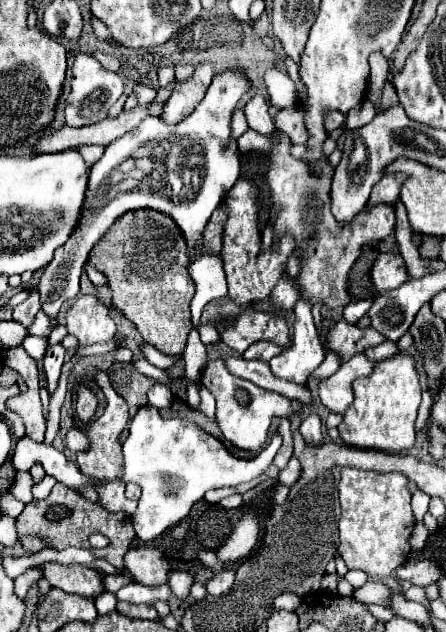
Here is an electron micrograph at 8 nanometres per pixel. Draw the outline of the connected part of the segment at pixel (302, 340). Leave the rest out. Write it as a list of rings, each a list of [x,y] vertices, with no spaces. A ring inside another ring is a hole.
[[[298,298],[292,310],[296,316],[294,346],[282,350],[282,354],[274,356],[268,364],[274,376],[290,380],[290,382],[308,384],[310,374],[324,360],[324,350],[322,350],[320,336],[314,326],[312,304],[306,298]]]

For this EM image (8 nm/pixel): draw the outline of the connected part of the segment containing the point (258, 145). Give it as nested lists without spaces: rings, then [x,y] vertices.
[[[248,129],[238,139],[238,148],[241,153],[251,152],[252,150],[270,151],[270,141],[277,134],[274,130],[271,134],[260,134],[252,129]]]

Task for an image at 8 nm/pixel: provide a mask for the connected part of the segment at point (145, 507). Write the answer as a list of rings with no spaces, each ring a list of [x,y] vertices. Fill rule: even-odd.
[[[152,406],[140,408],[130,422],[130,434],[124,442],[124,480],[142,486],[138,510],[134,512],[132,520],[136,536],[142,540],[154,540],[166,528],[186,518],[190,508],[202,500],[208,490],[238,486],[260,476],[272,464],[280,444],[280,434],[274,434],[260,454],[240,460],[232,456],[220,440],[200,430],[194,422],[164,418]]]

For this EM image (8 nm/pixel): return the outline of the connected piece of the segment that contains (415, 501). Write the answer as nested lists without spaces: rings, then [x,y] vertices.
[[[416,488],[416,490],[412,492],[412,510],[414,510],[414,518],[416,518],[416,522],[420,522],[422,516],[426,514],[426,510],[428,510],[428,502],[430,502],[430,496],[428,496],[426,492],[422,492],[420,488]]]

